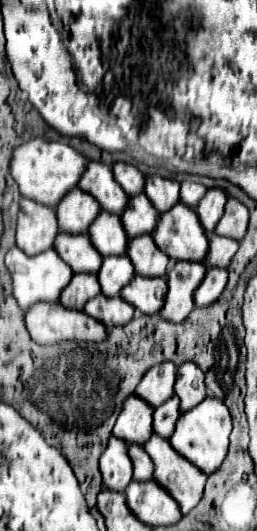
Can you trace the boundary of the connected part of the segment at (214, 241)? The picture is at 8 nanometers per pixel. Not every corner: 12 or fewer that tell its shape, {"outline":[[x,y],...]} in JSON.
{"outline":[[209,235],[205,265],[227,267],[239,249],[237,241]]}

